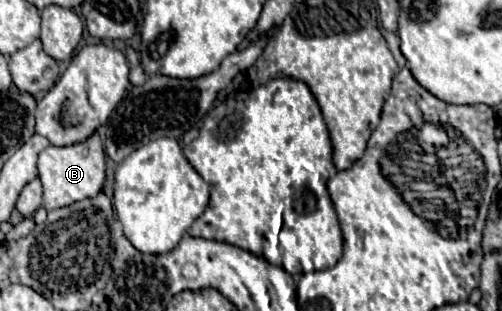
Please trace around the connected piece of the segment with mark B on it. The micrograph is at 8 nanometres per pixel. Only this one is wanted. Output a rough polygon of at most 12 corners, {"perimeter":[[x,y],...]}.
{"perimeter":[[98,134],[38,158],[44,208],[98,196],[106,152]]}

